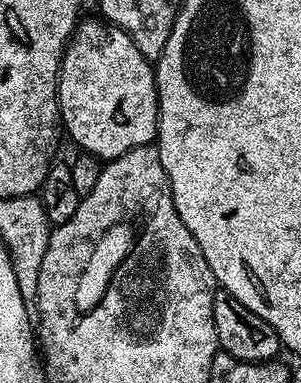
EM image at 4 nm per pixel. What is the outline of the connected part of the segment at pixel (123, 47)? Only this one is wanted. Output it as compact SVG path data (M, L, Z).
M98 16L88 19L87 22L86 19L79 21L78 25L74 27L74 33L70 35L70 41L66 44L66 51L62 53L62 66L58 70L58 113L69 141L71 143L74 141L79 146L79 151L93 155L99 160L119 158L132 148L151 145L158 136L158 85L154 79L154 72L155 67L152 65L151 59L144 57L140 48L136 48L134 41L120 27L112 26Z

